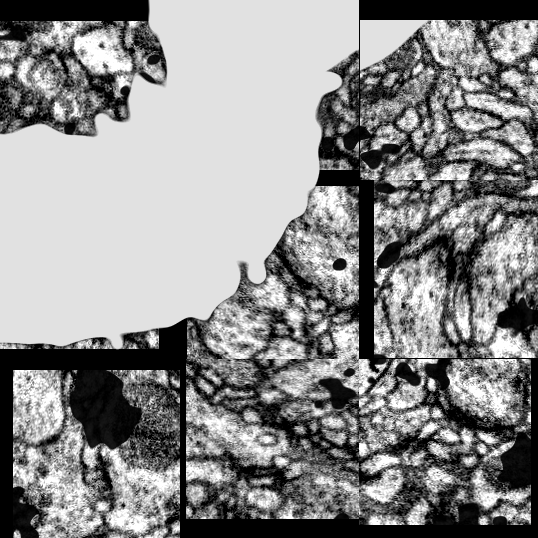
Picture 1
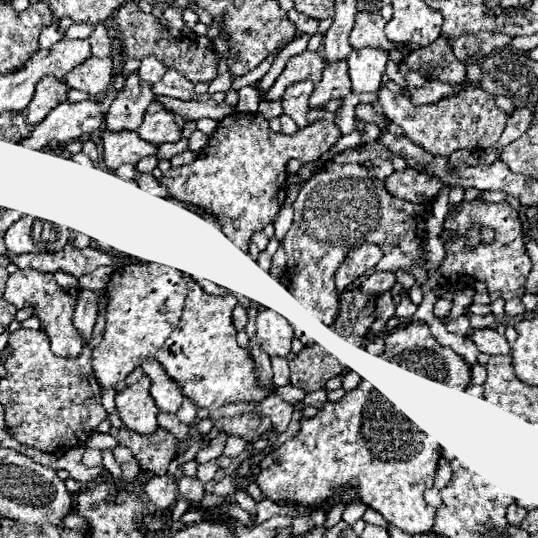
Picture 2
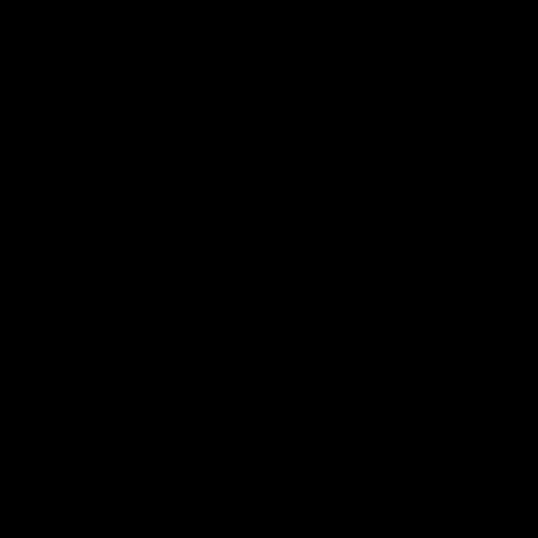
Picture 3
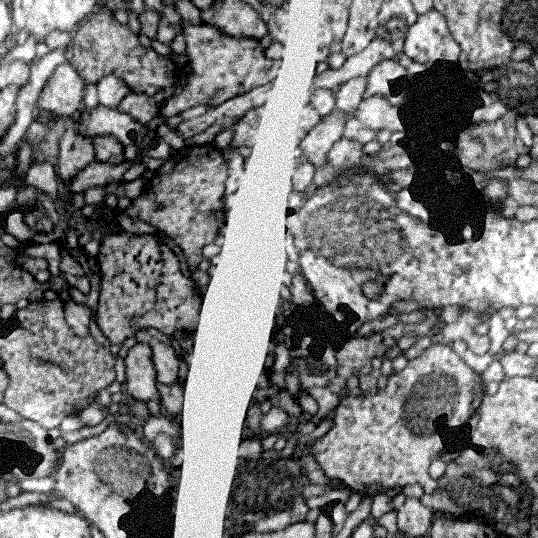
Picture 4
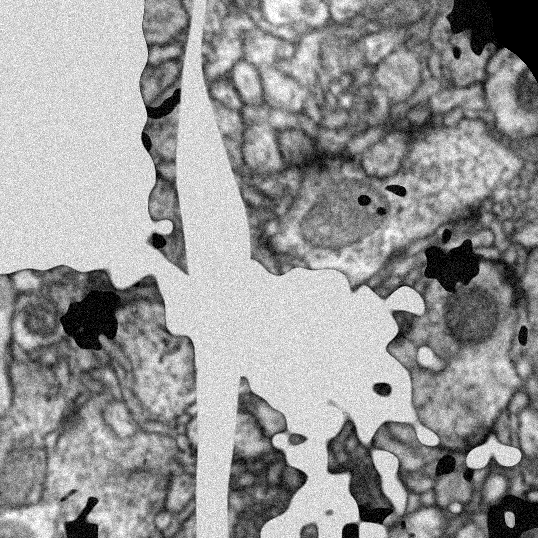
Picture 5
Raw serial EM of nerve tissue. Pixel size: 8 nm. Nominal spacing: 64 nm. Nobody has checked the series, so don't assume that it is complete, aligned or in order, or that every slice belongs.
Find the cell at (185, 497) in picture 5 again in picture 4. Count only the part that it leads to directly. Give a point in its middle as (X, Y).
(95, 414)

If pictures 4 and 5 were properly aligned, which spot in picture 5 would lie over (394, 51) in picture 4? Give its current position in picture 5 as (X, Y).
(258, 26)

